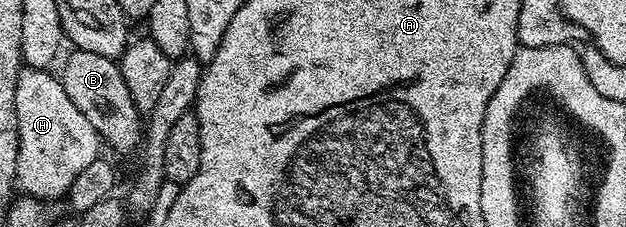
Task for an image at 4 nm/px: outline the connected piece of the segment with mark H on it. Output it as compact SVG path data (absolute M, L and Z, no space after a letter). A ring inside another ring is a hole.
M27 66L16 81L16 121L18 122L17 186L25 194L43 201L69 196L72 181L100 157L96 129L64 93L57 74ZM23 187L23 188L22 188Z

